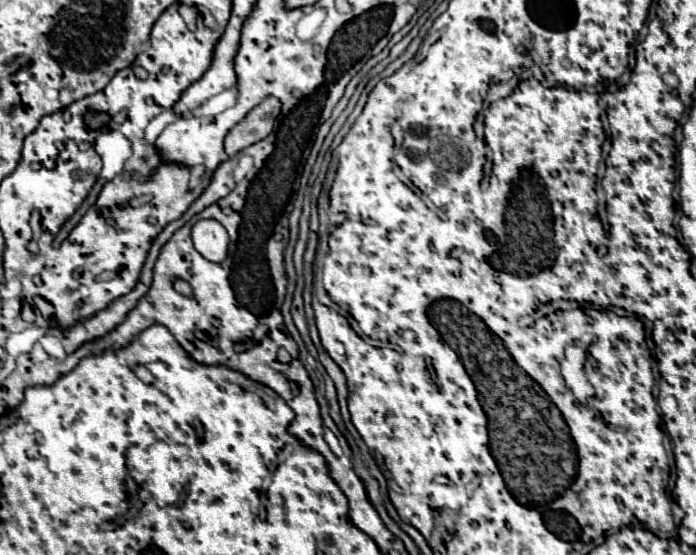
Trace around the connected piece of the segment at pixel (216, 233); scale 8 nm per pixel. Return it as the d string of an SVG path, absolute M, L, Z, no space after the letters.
M214 219L196 221L192 227L192 241L196 251L204 259L212 263L222 263L222 259L226 259L230 237L228 237L228 231L222 227L222 223Z

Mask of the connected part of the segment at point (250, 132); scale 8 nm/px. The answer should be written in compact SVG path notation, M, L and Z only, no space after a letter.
M264 99L258 103L238 125L230 129L230 133L224 139L224 149L230 157L236 157L242 149L262 141L272 133L274 119L280 113L280 101L278 99Z

